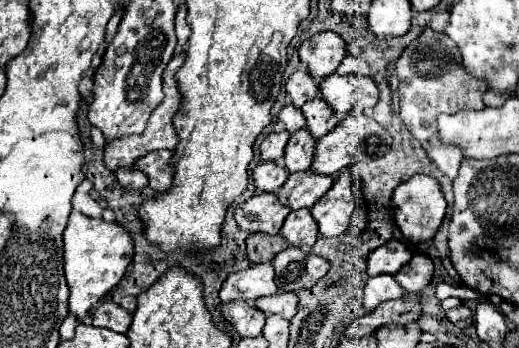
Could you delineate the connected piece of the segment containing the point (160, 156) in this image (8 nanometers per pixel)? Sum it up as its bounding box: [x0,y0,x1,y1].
[136,151,174,193]

